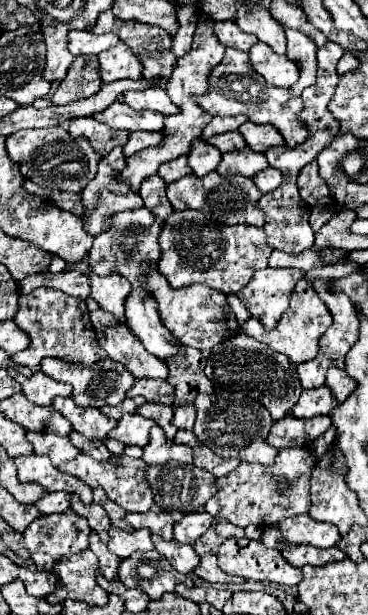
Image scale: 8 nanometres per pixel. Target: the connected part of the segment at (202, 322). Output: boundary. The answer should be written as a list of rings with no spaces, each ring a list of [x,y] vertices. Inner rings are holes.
[[[154,269],[154,273],[150,273],[150,289],[154,289],[154,299],[158,301],[162,325],[182,345],[204,351],[204,349],[212,349],[214,345],[218,345],[238,333],[238,323],[236,323],[234,311],[228,305],[224,293],[218,293],[216,289],[210,289],[206,285],[188,285],[182,289],[170,289],[170,285],[166,285],[166,277],[162,277],[162,273],[158,273],[158,269]]]

